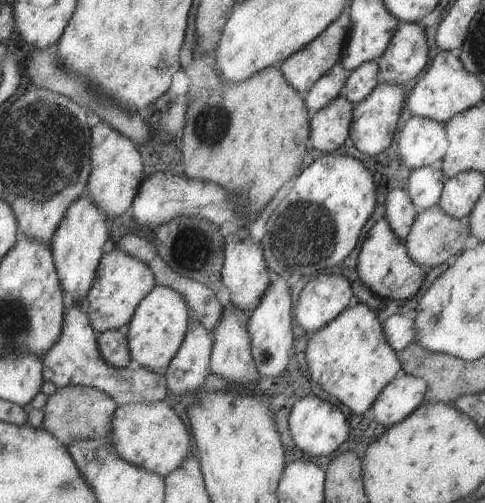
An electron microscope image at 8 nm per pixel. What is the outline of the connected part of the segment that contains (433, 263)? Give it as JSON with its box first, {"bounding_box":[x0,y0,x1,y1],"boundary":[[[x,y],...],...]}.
{"bounding_box":[404,204,469,268],"boundary":[[[437,204],[417,213],[404,239],[404,247],[412,263],[434,268],[455,259],[462,252],[462,245],[469,235],[468,216],[460,219],[450,217]]]}

